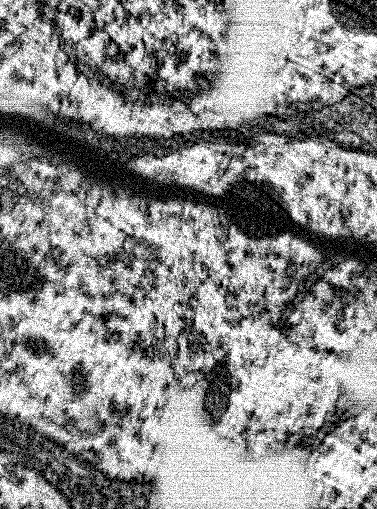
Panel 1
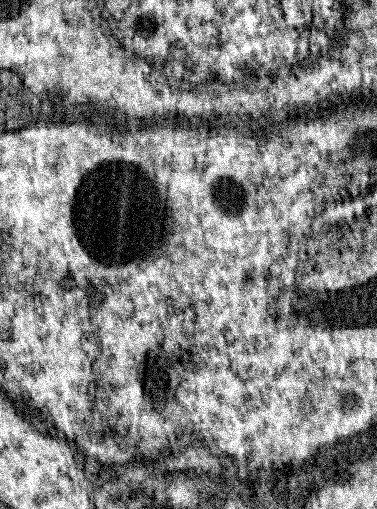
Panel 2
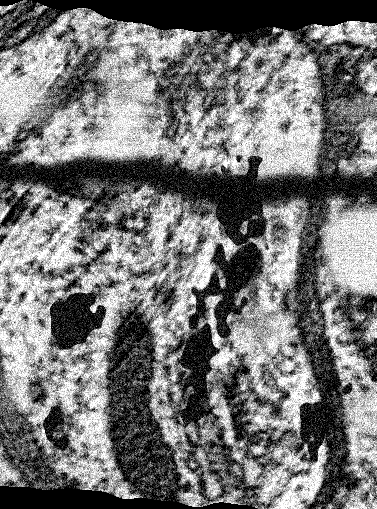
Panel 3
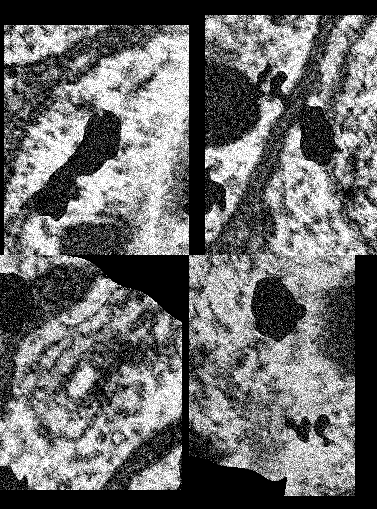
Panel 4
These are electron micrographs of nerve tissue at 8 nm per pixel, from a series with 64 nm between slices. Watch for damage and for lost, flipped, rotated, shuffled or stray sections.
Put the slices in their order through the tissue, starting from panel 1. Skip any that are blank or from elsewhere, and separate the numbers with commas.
1, 2, 3, 4

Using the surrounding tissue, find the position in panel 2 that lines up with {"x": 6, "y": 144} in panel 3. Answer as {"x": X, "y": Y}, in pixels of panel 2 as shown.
{"x": 69, "y": 448}

